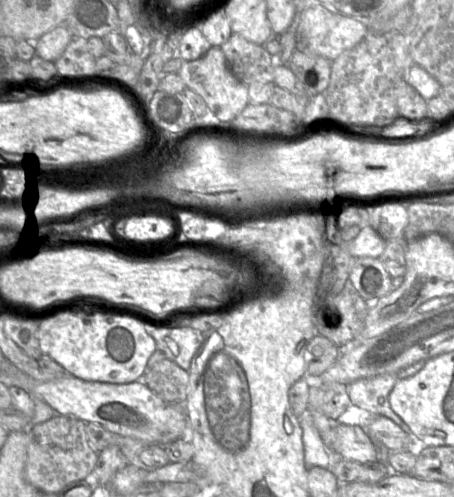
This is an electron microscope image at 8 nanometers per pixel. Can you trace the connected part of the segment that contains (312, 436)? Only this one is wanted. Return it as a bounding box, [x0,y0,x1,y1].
[299,410,333,468]

